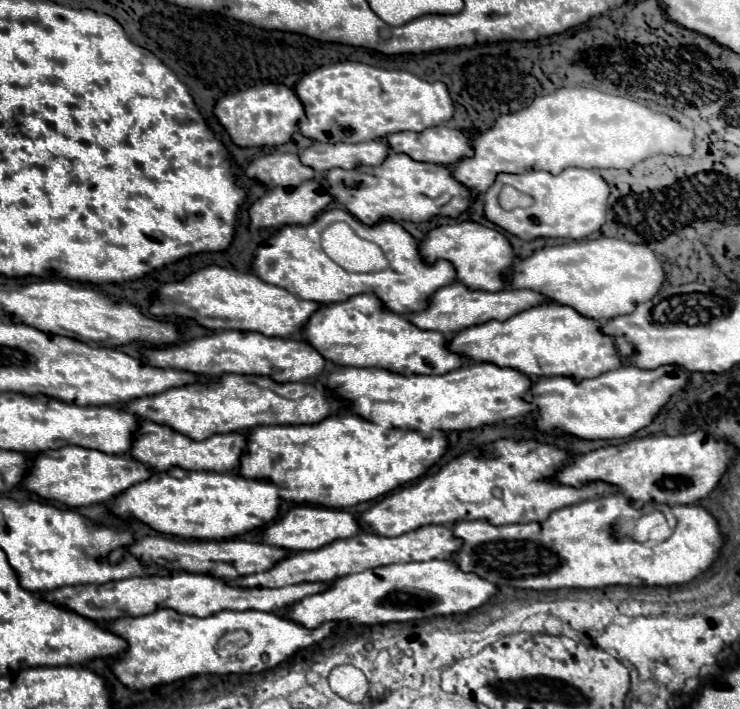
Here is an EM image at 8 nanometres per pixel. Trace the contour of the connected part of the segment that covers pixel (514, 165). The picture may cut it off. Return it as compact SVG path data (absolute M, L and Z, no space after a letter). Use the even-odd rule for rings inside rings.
M562 87L558 89L556 93L552 95L544 95L544 97L536 97L532 101L532 105L520 109L518 113L514 115L500 115L496 119L496 123L484 131L484 133L478 133L472 141L470 141L470 147L474 149L474 155L472 157L464 157L460 159L458 163L452 165L452 175L458 183L462 183L468 191L472 193L484 193L492 183L494 183L494 177L498 173L526 173L526 171L532 171L532 169L544 169L544 171L550 171L550 173L560 173L562 169L566 167L582 167L582 169L626 169L626 167L632 167L636 165L638 161L650 157L652 153L680 153L680 155L690 155L694 149L692 149L692 133L688 129L684 129L680 123L672 121L670 117L666 115L660 115L660 113L654 113L650 111L648 107L636 103L636 101L630 101L626 97L616 97L616 95L608 95L608 93L602 93L602 91L596 91L596 89L588 89L588 87Z

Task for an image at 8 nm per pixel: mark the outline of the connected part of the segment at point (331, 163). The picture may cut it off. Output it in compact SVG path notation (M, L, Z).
M366 141L366 143L312 143L310 147L298 151L298 157L304 165L312 167L316 173L328 169L354 169L358 165L380 165L388 155L386 141Z

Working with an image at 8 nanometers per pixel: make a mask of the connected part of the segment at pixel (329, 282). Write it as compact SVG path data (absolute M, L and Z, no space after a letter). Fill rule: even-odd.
M326 209L316 217L316 221L308 225L282 227L254 255L252 269L264 283L286 289L300 299L308 299L316 303L338 303L338 301L348 301L350 297L360 293L374 293L382 301L384 309L400 315L426 309L430 295L436 289L454 281L454 269L450 263L436 261L434 265L426 265L420 259L418 241L408 231L404 231L402 225L394 221L382 221L370 227L356 221L356 217L352 217L346 209ZM336 221L348 223L356 235L362 235L362 239L376 243L384 251L388 259L388 267L372 273L350 273L340 265L336 265L332 259L328 259L324 249L320 247L320 235L328 225Z

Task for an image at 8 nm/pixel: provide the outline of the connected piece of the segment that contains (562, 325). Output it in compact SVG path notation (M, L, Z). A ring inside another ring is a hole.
M542 303L536 307L530 307L522 313L516 313L514 317L506 321L488 321L478 327L468 327L452 337L448 341L448 349L460 357L472 359L476 363L494 363L498 367L512 367L528 377L570 377L574 381L582 381L586 377L598 377L600 373L606 373L610 369L618 369L622 365L622 359L618 357L612 339L608 335L600 333L600 323L594 319L586 319L578 315L572 307L558 305L558 303Z

